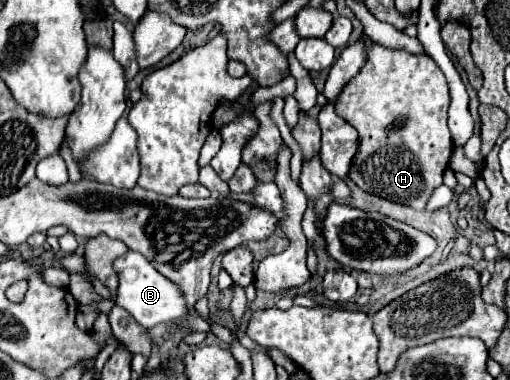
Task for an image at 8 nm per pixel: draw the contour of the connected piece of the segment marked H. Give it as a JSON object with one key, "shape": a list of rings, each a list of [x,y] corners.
{"shape":[[[368,35],[358,39],[366,47],[364,67],[344,85],[336,99],[336,113],[358,129],[358,153],[354,155],[350,179],[364,191],[390,199],[394,203],[422,209],[428,195],[442,185],[442,173],[452,155],[452,137],[448,129],[448,83],[428,55],[412,55],[406,49],[392,49],[374,43]]]}

